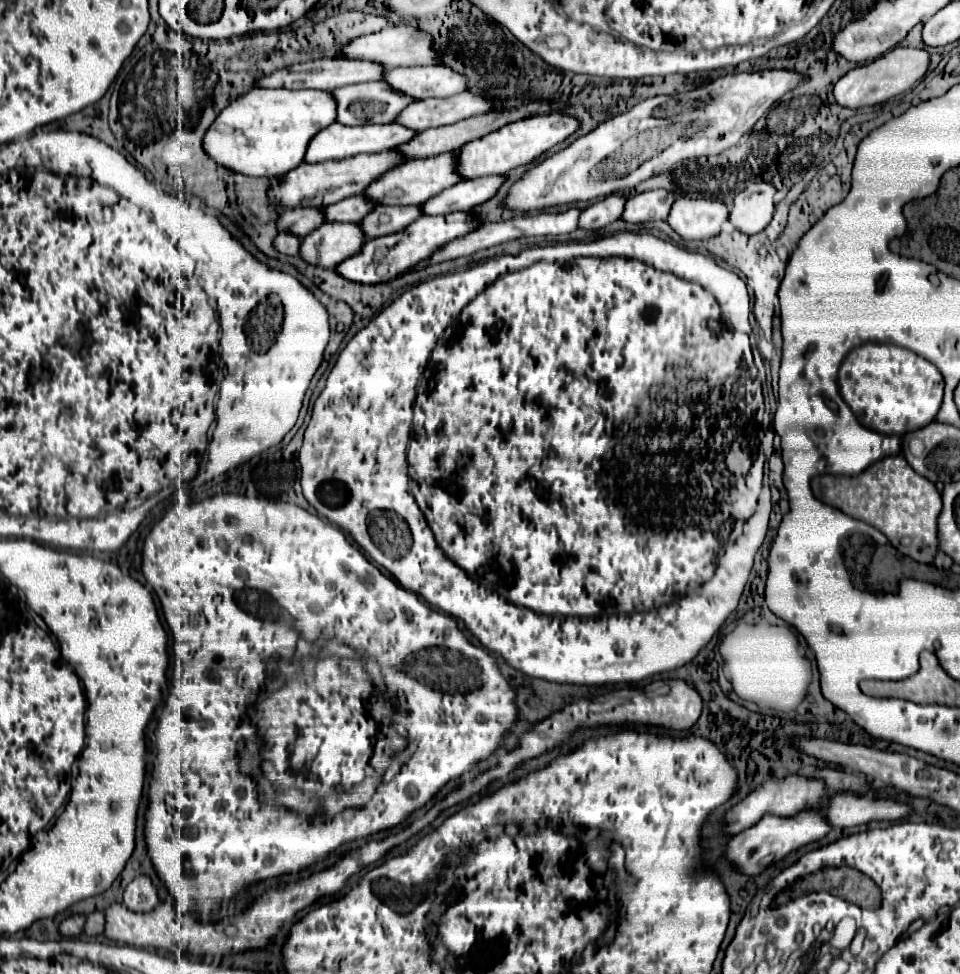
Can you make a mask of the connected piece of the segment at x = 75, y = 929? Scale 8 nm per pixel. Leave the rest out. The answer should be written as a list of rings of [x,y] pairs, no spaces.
[[[80,914],[66,918],[66,920],[58,926],[60,936],[64,936],[64,938],[80,938],[80,936],[82,936],[84,920],[86,920],[86,918],[84,918],[84,916],[80,916]]]

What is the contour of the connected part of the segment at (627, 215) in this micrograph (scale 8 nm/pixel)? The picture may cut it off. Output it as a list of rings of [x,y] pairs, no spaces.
[[[650,190],[636,194],[626,200],[622,220],[630,224],[644,224],[650,220],[664,220],[668,216],[668,210],[674,202],[674,194],[666,190]]]

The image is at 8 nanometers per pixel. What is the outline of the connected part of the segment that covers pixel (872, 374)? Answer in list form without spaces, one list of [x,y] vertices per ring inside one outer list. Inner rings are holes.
[[[868,342],[844,358],[838,370],[838,388],[860,424],[882,434],[904,436],[908,430],[918,430],[936,418],[942,404],[944,380],[934,364],[912,350]]]

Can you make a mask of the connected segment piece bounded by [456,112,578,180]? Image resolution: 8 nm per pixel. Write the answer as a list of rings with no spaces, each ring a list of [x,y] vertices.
[[[558,112],[510,122],[506,126],[462,146],[456,156],[456,172],[464,180],[490,176],[490,174],[506,174],[508,170],[512,170],[516,166],[530,164],[540,154],[548,152],[552,146],[564,142],[576,128],[578,128],[578,122],[574,118],[570,118],[566,114],[558,114]]]

